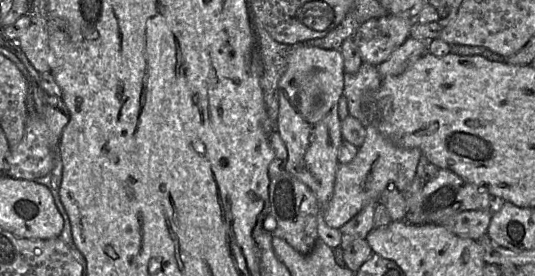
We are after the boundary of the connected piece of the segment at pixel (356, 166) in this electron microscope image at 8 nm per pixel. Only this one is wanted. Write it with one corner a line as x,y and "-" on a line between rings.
368,125
364,143
358,148
355,158
349,163
338,164
333,195
329,202
321,207
325,222
333,228
341,228
367,204
379,203
387,188
397,188
406,199
410,182
416,176
416,169
422,156
419,148
395,146
376,127

